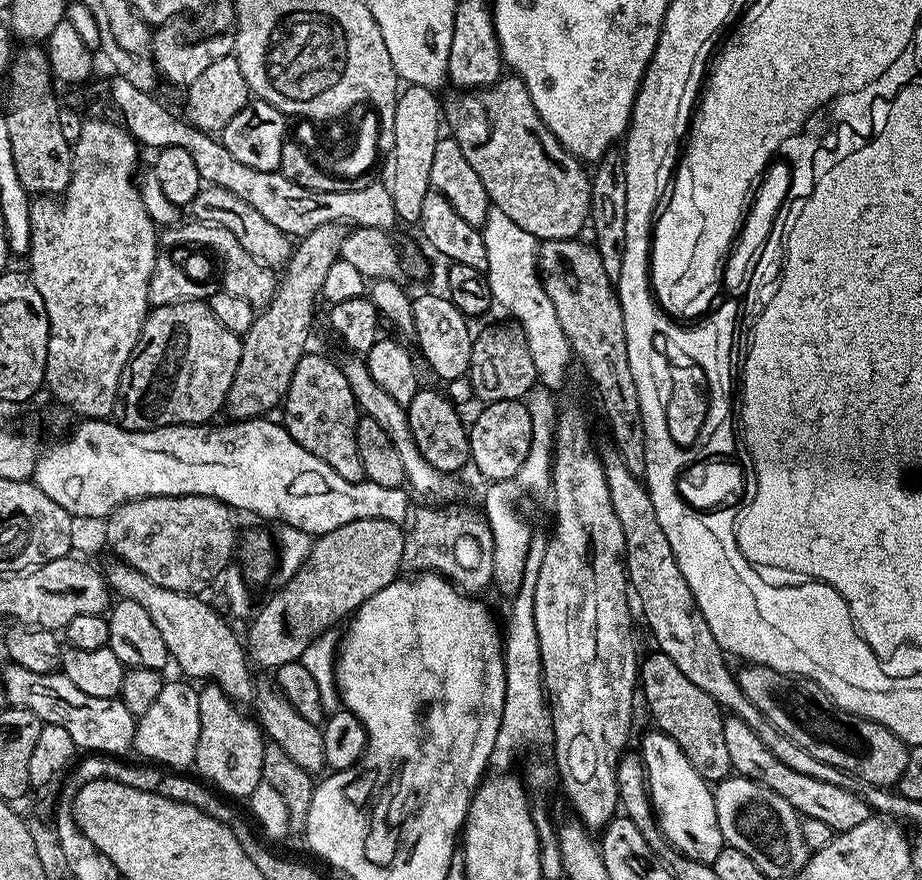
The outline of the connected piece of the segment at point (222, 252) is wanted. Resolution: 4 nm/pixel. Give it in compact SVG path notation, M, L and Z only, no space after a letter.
M181 222L173 227L163 229L163 243L165 240L168 244L201 244L202 247L209 248L220 259L219 287L226 294L234 294L237 298L250 302L250 306L254 309L265 308L276 293L277 273L268 265L258 262L258 258L254 258L254 254L242 250L238 238L234 238L234 234L230 234L230 230L222 230L222 226L213 224L191 223Z

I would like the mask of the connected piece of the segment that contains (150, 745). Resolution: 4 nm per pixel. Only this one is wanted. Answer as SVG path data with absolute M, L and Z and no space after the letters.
M180 680L174 681L173 684L172 681L165 683L162 694L158 694L158 699L154 701L154 706L150 706L150 710L146 710L146 714L137 719L136 733L132 739L134 752L148 760L157 760L158 763L165 764L168 770L191 769L195 765L198 750L200 693L195 687L191 688L191 683Z

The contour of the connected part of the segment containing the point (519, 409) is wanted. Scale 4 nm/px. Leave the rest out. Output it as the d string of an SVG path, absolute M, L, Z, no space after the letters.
M503 400L493 404L484 404L477 414L476 421L471 421L468 428L468 455L471 467L476 467L488 482L513 480L522 470L522 462L526 462L526 454L530 454L530 410L524 400Z

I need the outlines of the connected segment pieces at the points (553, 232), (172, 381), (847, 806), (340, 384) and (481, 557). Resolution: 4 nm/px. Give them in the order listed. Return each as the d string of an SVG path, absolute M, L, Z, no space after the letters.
M515 74L501 75L497 84L492 84L483 90L468 90L457 100L452 100L446 104L446 124L452 127L451 135L458 142L458 146L462 146L462 154L466 154L466 162L470 162L470 166L474 166L478 178L482 178L482 186L486 186L486 194L492 199L492 207L502 210L502 214L506 214L506 218L510 218L513 222L518 222L518 226L522 226L522 230L526 230L526 234L534 234L537 241L545 240L574 240L581 235L580 231L585 231L586 225L589 223L588 211L590 210L590 190L592 189L592 181L590 172L587 167L574 154L567 152L562 146L562 142L558 142L558 138L554 138L554 134L546 126L546 122L540 116L538 110L534 110L534 102L530 98L530 90L526 90L524 81Z
M203 299L183 300L152 308L144 320L132 357L124 367L116 397L115 419L126 430L135 432L171 424L209 423L215 417L212 415L225 407L228 391L238 370L241 343L237 333L226 330L226 326L214 318L214 310L210 310Z
M737 716L725 719L724 733L733 773L774 790L774 794L782 794L782 798L786 798L786 802L790 802L790 806L794 806L801 817L818 818L821 822L826 822L826 826L830 826L836 834L848 832L868 820L869 806L857 793L842 786L830 786L830 782L818 782L818 778L806 778L806 774L798 774L782 766L782 762L778 762L778 758L774 758L774 754L770 754L770 750L762 746L762 740L750 730L750 726L746 726L746 722L742 722Z
M309 351L298 362L294 378L290 378L288 393L282 405L282 423L284 429L314 458L322 458L346 482L358 482L364 479L362 458L358 458L358 438L356 427L361 418L361 411L356 406L354 390L346 382L346 374L339 363L335 364L328 356L319 356Z
M453 502L447 506L420 506L415 509L414 515L410 520L410 527L404 533L404 549L402 550L401 569L408 574L423 574L425 572L435 572L437 576L442 576L446 580L451 580L452 585L460 589L465 594L480 594L484 587L492 584L492 575L494 574L494 538L490 532L488 521L484 519L479 511L476 512L472 508L459 508L459 503Z

